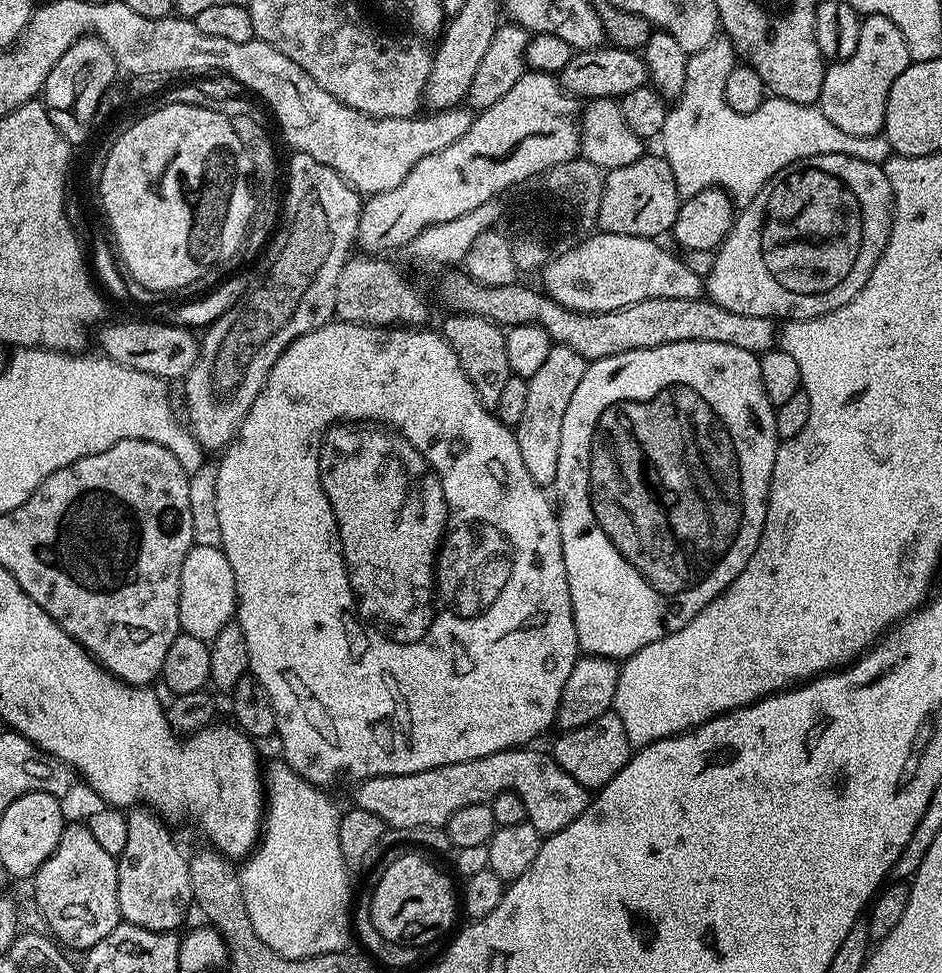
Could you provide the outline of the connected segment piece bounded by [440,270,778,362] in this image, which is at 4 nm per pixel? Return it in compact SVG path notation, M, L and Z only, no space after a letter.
M458 270L445 271L440 280L440 300L449 313L481 316L505 329L537 324L550 334L553 344L566 346L589 362L610 358L626 350L657 348L674 342L726 342L726 346L738 346L757 354L768 352L778 344L776 320L734 314L726 310L726 306L718 306L707 298L650 298L609 312L571 312L543 291L535 292L522 282L492 287L480 284L463 271L454 271Z

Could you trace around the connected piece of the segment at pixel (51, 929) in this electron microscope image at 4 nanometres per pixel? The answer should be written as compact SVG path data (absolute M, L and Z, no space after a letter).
M65 823L54 854L42 862L35 874L34 883L34 903L45 916L48 932L65 949L90 949L122 923L118 906L116 857L106 854L106 850L94 842L87 823Z

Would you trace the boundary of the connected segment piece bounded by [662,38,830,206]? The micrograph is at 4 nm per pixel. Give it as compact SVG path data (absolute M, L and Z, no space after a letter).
M726 38L712 40L702 50L689 55L684 89L669 107L662 133L662 155L670 170L674 170L674 182L681 197L693 196L707 188L722 188L737 205L743 206L750 203L764 189L766 182L788 164L796 164L799 160L811 156L821 156L830 150L830 125L819 106L766 98L762 106L758 106L758 110L750 114L738 114L730 110L724 93L726 74L730 74L730 70L736 67L737 63L738 57L732 50L731 42Z

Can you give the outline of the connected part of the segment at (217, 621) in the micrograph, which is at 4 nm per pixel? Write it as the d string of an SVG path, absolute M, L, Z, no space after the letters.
M193 543L192 549L182 562L182 578L178 590L178 618L181 632L211 642L218 634L218 630L222 630L222 626L233 623L235 614L234 570L230 570L230 562L223 548Z

